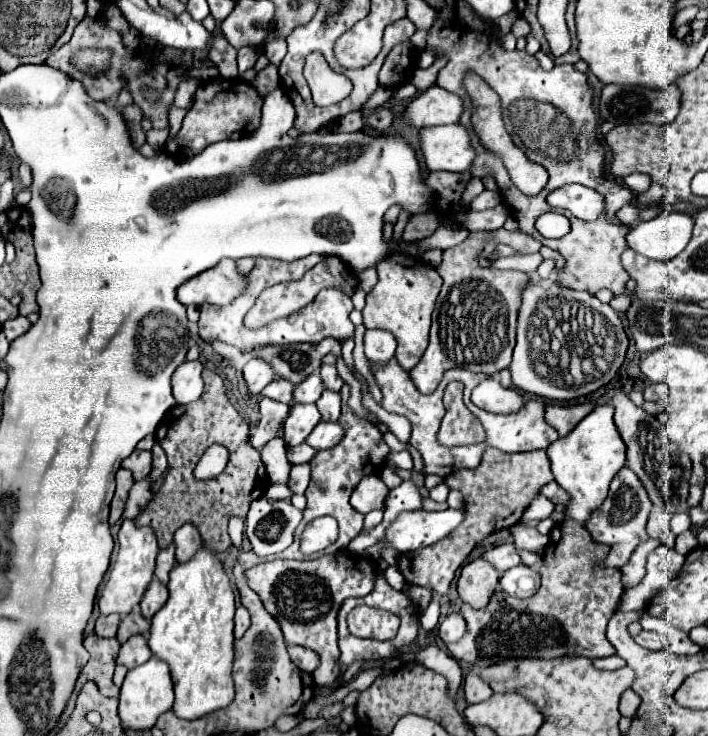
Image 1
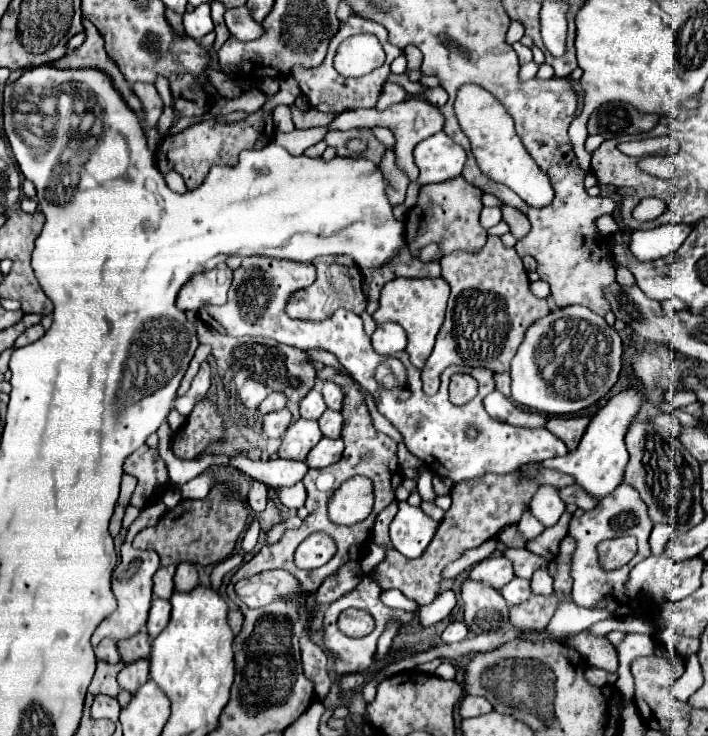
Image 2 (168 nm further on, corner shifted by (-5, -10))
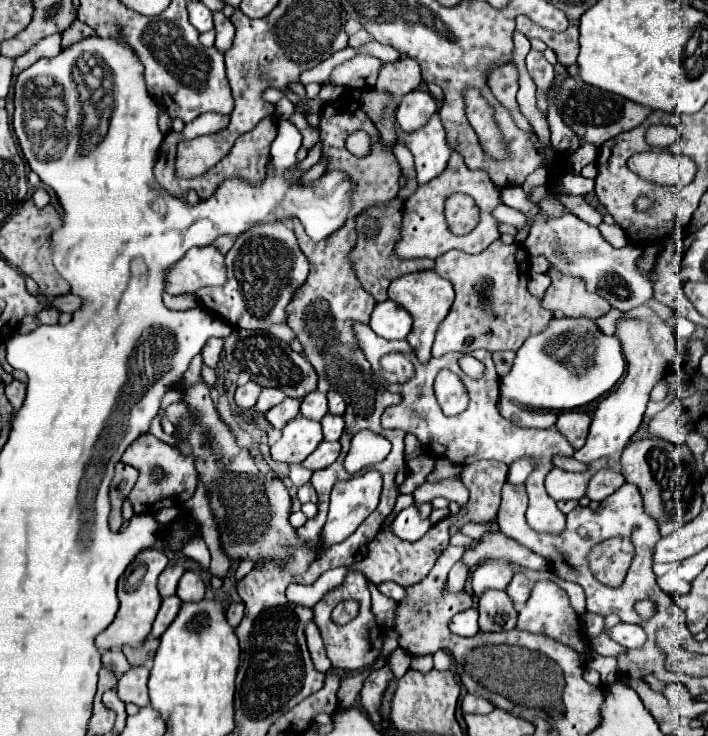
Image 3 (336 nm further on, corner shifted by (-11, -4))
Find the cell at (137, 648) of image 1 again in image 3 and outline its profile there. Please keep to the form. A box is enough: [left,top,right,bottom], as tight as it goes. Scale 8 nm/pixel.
[118,667,150,707]

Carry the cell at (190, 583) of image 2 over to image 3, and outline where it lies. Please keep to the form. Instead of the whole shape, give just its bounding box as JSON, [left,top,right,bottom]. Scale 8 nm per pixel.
[176,571,206,603]

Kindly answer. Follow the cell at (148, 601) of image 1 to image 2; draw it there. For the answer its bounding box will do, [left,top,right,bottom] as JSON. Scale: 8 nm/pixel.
[148,599,170,639]

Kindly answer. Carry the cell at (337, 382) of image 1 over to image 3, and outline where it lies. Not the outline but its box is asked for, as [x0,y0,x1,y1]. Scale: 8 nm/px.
[328,391,346,415]

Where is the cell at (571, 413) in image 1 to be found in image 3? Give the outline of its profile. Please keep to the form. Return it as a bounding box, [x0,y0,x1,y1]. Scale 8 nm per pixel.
[556,411,590,449]

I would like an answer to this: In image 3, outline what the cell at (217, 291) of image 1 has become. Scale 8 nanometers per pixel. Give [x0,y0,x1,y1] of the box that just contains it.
[164,245,224,295]

